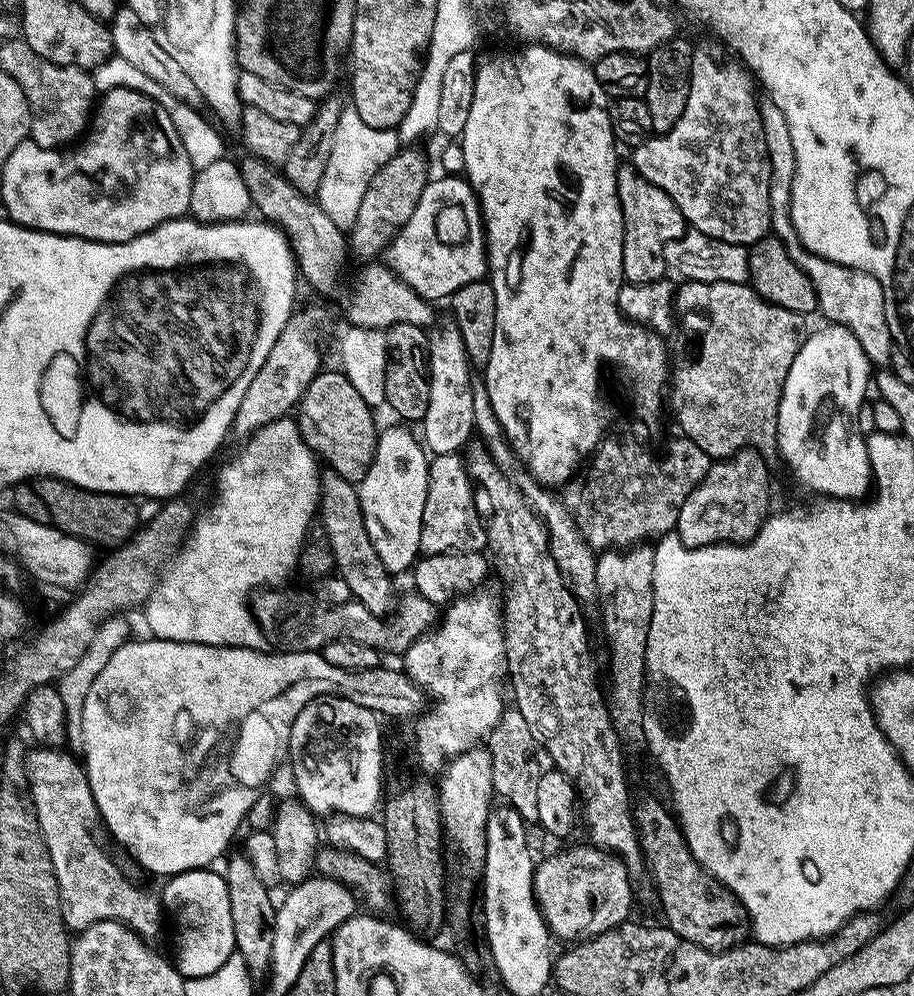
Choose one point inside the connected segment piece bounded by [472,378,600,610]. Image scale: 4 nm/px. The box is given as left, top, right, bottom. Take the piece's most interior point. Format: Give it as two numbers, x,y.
576,560

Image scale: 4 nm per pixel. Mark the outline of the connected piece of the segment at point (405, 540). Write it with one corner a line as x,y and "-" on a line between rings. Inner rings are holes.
388,428
385,432
383,429
376,437
376,453
370,462
370,470
366,470
364,479
358,485
366,534
370,534
370,542
374,542
374,550
378,550
378,558
382,558
382,566
386,566
386,570
393,574
407,573
421,555
422,510
426,506
429,459
429,453
417,433
415,436
404,428

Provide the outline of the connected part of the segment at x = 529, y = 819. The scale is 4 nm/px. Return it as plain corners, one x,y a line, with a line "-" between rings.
505,709
498,723
486,738
491,754
491,780
493,793
502,796
512,808
517,809
525,823
534,824
538,818
538,782
542,766
538,764
538,741
532,736
520,711

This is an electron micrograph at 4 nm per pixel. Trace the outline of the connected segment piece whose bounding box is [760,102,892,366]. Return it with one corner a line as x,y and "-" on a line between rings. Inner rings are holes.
770,102
760,104
760,122
764,126
764,147
768,153
768,160
772,164
770,194
768,195
772,211
771,235
778,237
783,242
786,254
790,254
792,261
810,278
816,291
819,315
824,315
825,321
848,327
858,338
873,365
888,366
891,362
892,336
890,326
887,325
890,305
885,297
884,287
880,285
875,276
868,272
859,272
857,268
835,264
821,256
813,256
811,252
804,249
786,211
788,193
792,190
792,179
796,173
794,146
790,142
788,123
782,110
778,110
778,106

